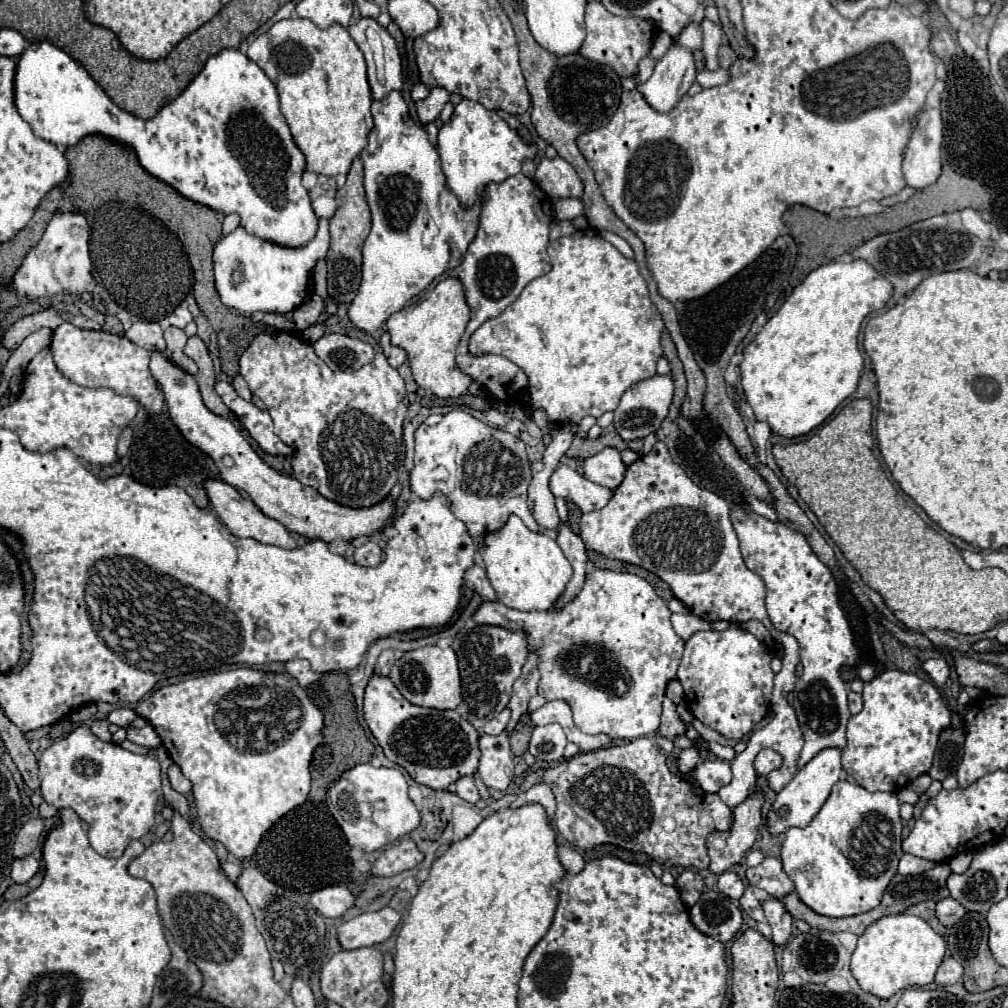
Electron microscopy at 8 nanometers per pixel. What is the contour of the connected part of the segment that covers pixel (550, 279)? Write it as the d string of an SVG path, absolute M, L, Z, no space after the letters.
M576 230L572 236L564 236L558 238L554 242L548 244L548 256L552 262L552 270L536 280L532 280L522 294L516 298L516 302L512 302L498 318L486 320L470 338L470 354L472 356L480 356L480 354L496 354L496 356L504 356L510 362L514 362L516 366L520 366L524 370L524 374L528 376L528 392L530 392L530 402L534 408L542 408L548 414L550 422L556 424L578 424L584 416L602 416L608 410L616 410L620 396L634 386L634 382L640 382L642 378L650 378L650 374L656 374L656 362L662 356L662 346L660 346L660 334L664 330L664 322L656 310L656 306L650 302L648 296L648 286L644 282L644 278L638 272L638 266L634 260L624 258L608 240L604 240L596 230Z

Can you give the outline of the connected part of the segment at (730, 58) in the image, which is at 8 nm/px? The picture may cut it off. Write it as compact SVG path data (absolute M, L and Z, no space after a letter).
M722 44L720 50L718 50L718 62L720 62L720 68L728 68L734 60L736 60L734 50L732 50L728 44Z

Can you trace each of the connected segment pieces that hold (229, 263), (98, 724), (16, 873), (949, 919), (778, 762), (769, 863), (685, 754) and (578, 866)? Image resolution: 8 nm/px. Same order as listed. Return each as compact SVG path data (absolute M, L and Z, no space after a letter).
M328 220L318 222L318 232L302 248L288 248L276 242L248 234L238 226L232 234L222 236L214 248L214 278L222 304L240 312L278 312L296 310L308 296L308 278L314 264L326 258L330 246Z
M96 720L90 728L92 728L92 732L94 732L100 740L112 742L112 736L110 736L110 732L108 732L108 722L106 722L106 720Z
M24 856L24 858L16 858L12 862L12 880L14 882L28 882L36 872L38 872L38 860L34 856Z
M944 898L936 904L936 918L948 928L954 926L964 914L966 914L966 908L954 898Z
M764 748L754 760L754 768L756 768L758 776L766 776L768 772L772 772L780 766L782 766L782 756L776 750L770 750L770 748Z
M766 856L764 862L756 868L748 868L746 876L750 884L766 890L770 896L776 896L778 900L794 892L794 882L784 872L780 856Z
M690 748L690 750L682 750L678 756L678 772L680 774L690 774L698 764L698 750Z
M558 842L558 860L564 866L564 870L572 872L572 874L576 874L584 868L584 858L574 848L570 848L562 842Z

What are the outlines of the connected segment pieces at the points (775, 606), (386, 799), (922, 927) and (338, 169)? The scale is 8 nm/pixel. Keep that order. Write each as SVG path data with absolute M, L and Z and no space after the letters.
M742 504L730 508L730 520L740 540L740 550L746 566L766 582L766 608L772 624L792 634L800 644L804 672L794 688L796 716L804 736L804 748L798 756L798 768L808 764L824 748L846 746L846 724L850 720L848 698L840 666L854 666L858 650L844 612L838 604L838 584L830 568L816 556L804 534L762 518Z
M372 760L346 770L336 782L332 782L326 804L346 834L348 844L364 852L374 852L410 834L420 824L420 812L408 798L408 782L398 766L378 766Z
M910 914L882 916L880 920L870 924L866 932L858 938L850 970L862 986L862 990L878 998L890 998L902 988L930 984L934 980L936 968L944 958L944 952L944 938L936 934L926 920Z
M304 18L280 20L250 44L248 58L256 62L276 84L280 110L290 126L294 142L306 156L306 170L324 176L348 174L352 160L366 148L368 134L374 128L374 118L370 112L370 104L374 98L366 76L364 54L350 38L348 28L344 28L342 24L332 24L322 30L314 26L314 22Z

